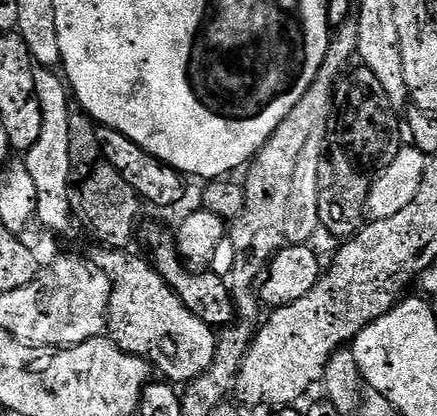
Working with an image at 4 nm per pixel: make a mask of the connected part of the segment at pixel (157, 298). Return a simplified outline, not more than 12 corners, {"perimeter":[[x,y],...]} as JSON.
{"perimeter":[[95,258],[107,334],[170,384],[211,368],[218,335],[148,261]]}

